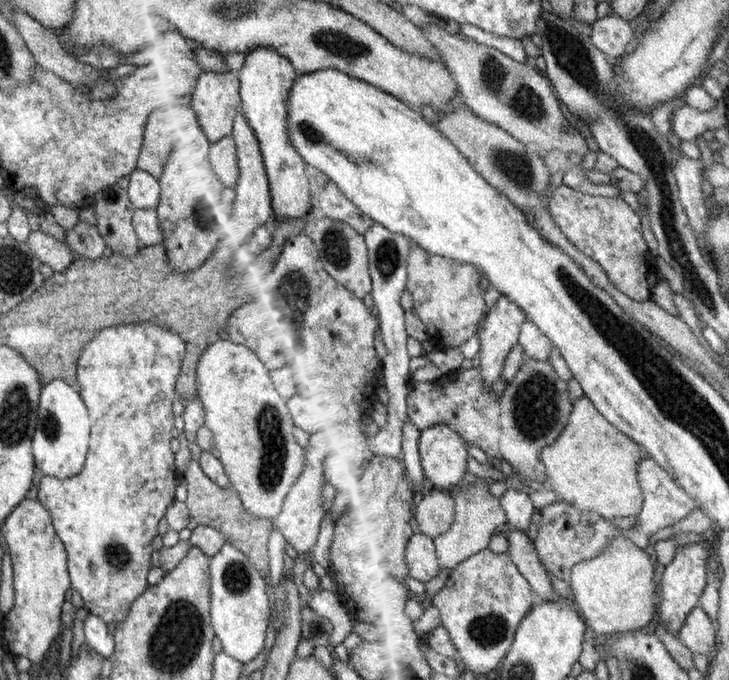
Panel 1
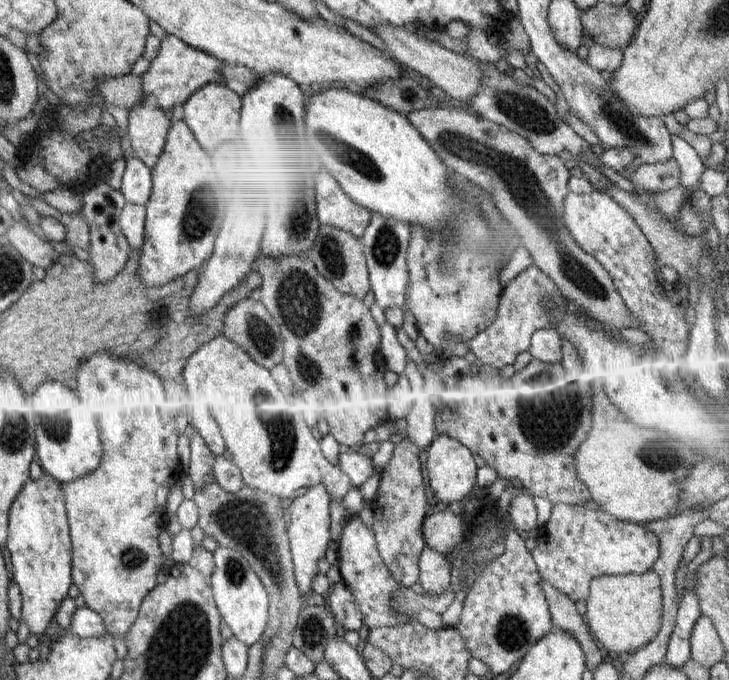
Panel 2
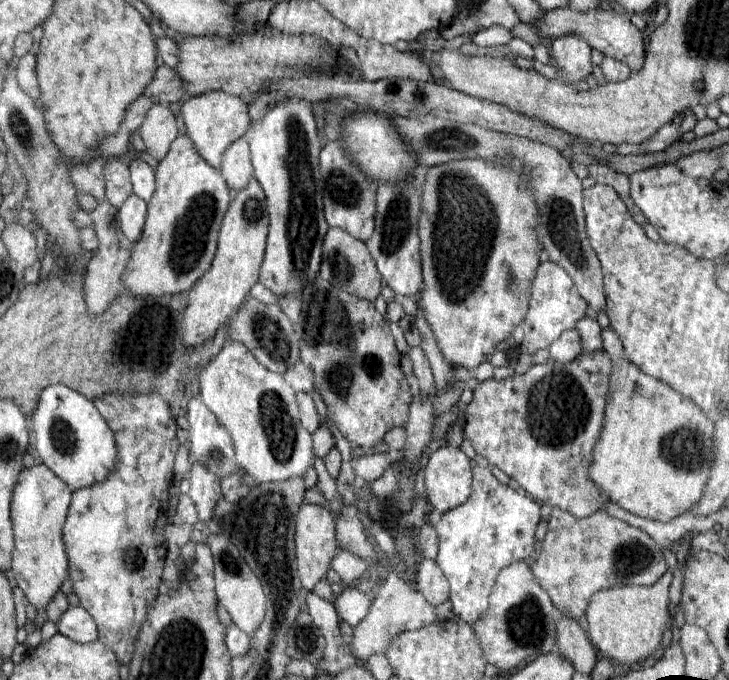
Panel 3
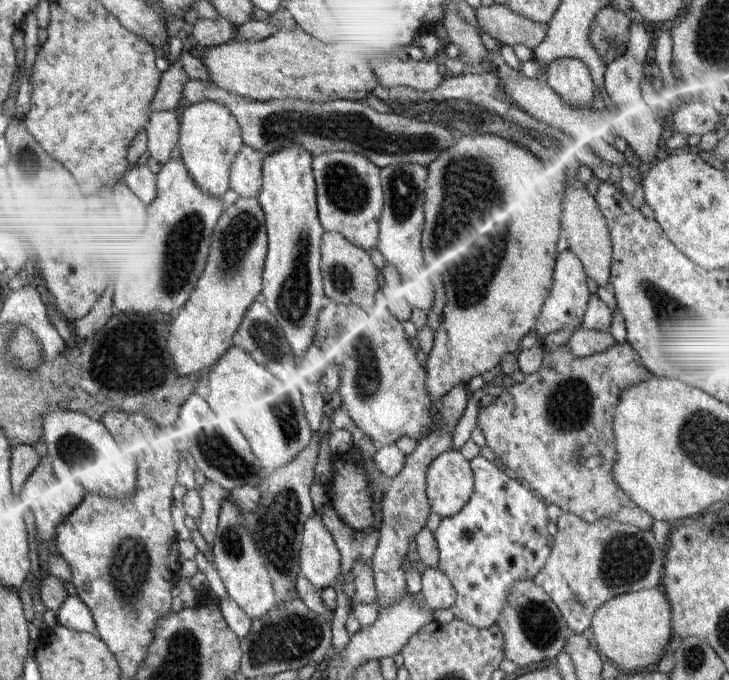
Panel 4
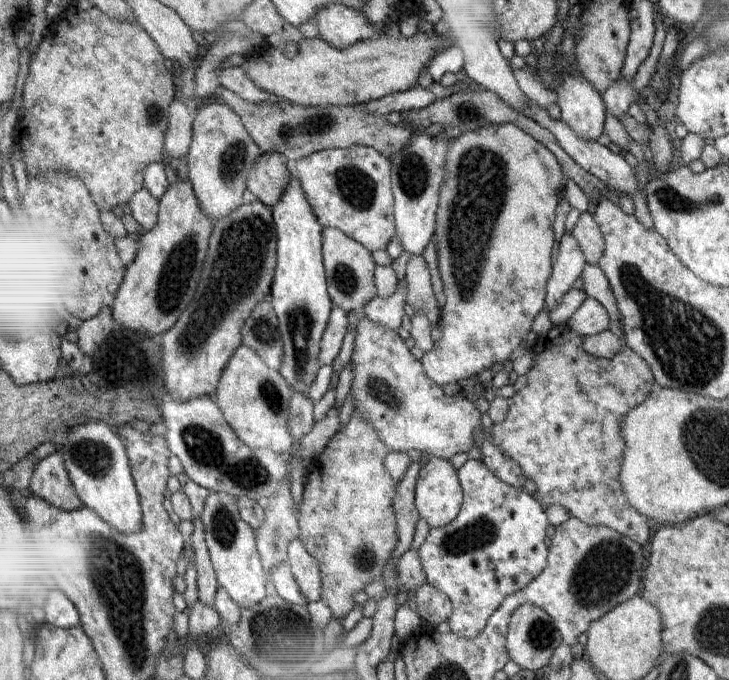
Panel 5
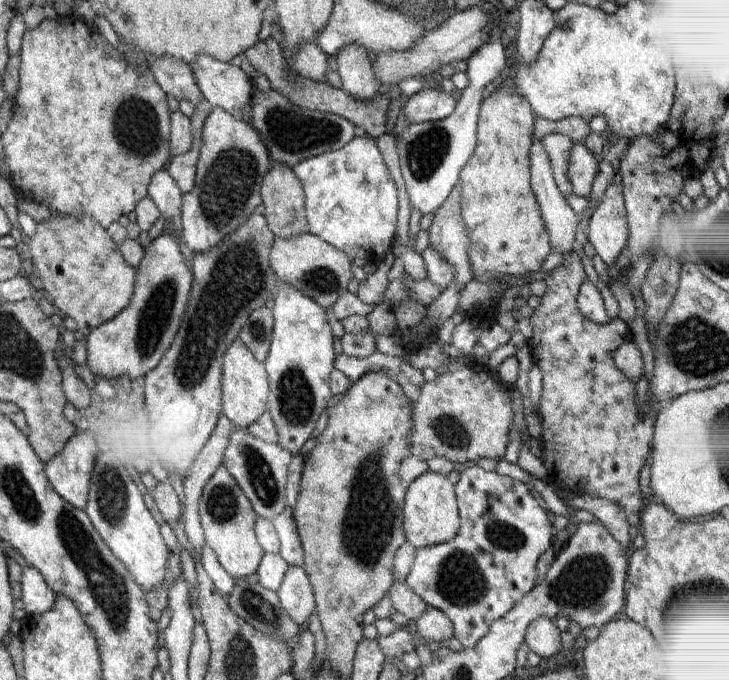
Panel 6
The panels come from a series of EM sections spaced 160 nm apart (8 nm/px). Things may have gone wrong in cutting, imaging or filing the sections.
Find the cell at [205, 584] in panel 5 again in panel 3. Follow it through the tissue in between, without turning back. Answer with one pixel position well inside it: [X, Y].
[205, 490]

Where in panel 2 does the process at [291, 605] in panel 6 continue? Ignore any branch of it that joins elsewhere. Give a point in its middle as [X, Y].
[308, 525]

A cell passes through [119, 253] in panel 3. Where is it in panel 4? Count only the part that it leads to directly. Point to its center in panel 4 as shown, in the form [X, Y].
[87, 327]

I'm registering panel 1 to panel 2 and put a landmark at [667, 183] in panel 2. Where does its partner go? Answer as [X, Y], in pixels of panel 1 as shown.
[669, 179]

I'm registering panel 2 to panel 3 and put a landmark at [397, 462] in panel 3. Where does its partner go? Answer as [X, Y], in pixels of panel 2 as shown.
[401, 462]

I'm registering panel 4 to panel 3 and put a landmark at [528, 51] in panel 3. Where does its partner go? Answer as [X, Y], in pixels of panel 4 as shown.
[523, 54]

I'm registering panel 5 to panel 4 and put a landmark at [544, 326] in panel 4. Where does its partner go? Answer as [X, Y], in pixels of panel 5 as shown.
[539, 329]

